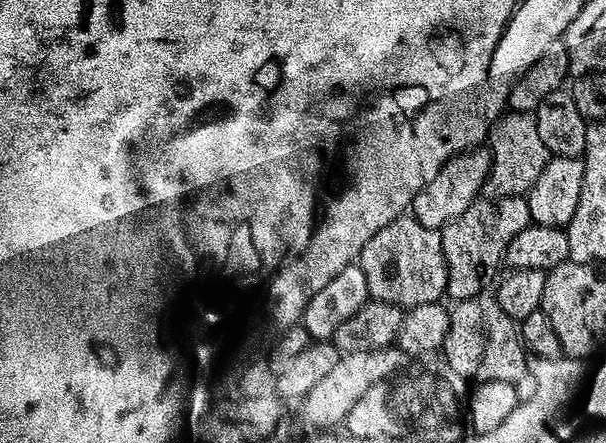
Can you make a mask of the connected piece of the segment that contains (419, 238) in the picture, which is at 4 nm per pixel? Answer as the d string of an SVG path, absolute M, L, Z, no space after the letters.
M409 214L384 225L384 229L364 245L356 262L360 269L364 269L371 300L409 309L439 302L446 295L448 269L444 261L442 232L436 227L420 225L420 221Z

